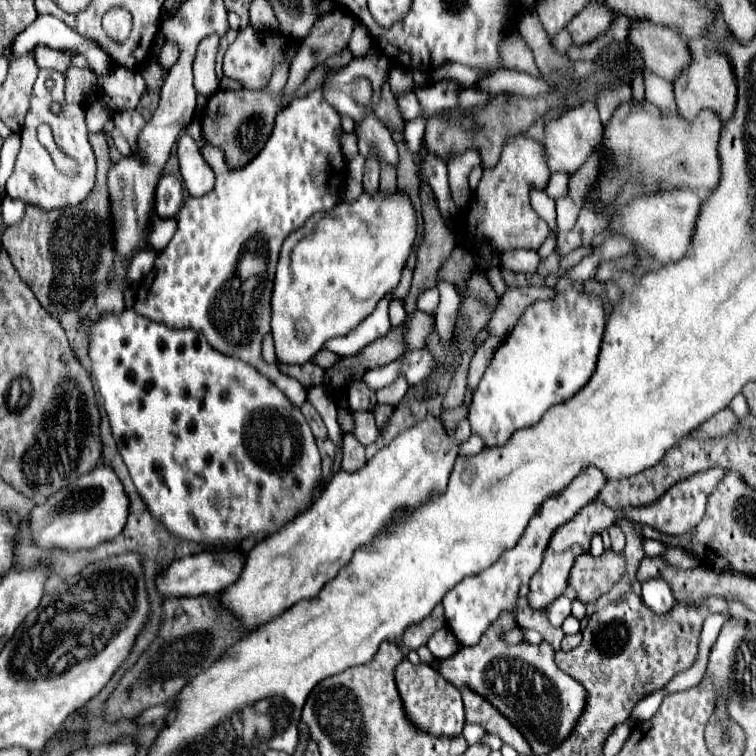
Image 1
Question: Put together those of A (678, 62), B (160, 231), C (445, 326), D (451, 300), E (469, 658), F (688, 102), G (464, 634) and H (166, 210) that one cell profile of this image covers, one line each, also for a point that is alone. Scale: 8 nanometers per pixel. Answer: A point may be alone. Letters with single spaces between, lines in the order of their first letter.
A
B
C D
E
F
G
H

